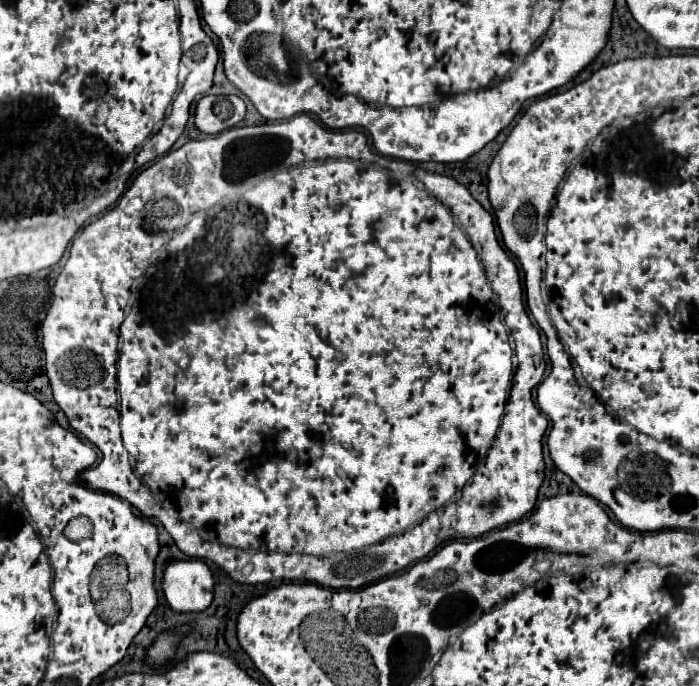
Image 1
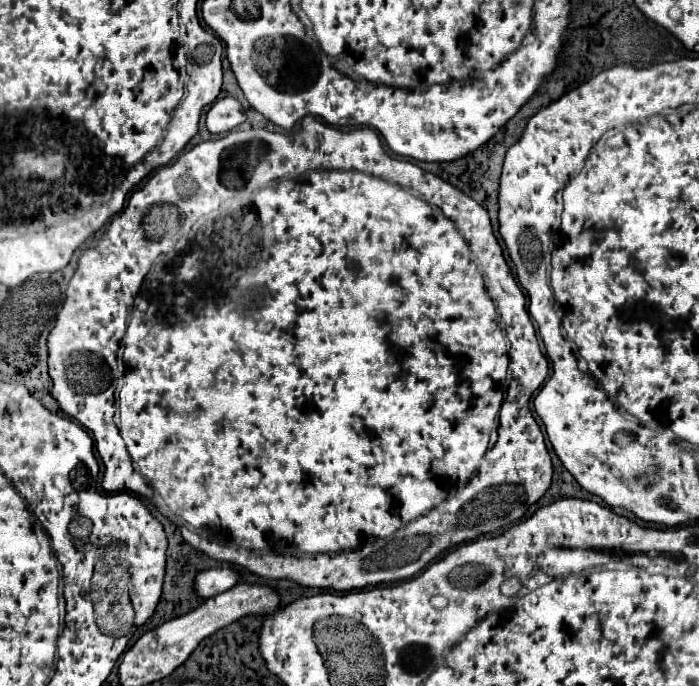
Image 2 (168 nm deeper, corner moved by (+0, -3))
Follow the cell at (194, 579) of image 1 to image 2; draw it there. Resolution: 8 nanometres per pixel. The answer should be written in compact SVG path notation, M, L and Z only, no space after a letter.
M215 567L215 569L205 569L197 573L193 581L193 591L199 599L209 599L215 597L223 591L229 591L237 583L237 573L227 567Z

